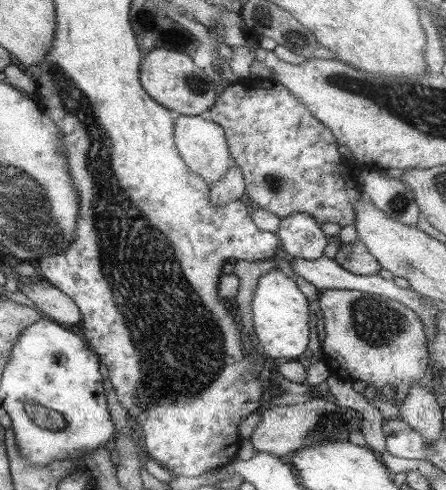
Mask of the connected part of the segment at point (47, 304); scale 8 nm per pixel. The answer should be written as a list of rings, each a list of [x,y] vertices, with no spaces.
[[[41,281],[35,284],[19,282],[17,289],[26,295],[33,303],[57,324],[64,327],[74,326],[79,323],[80,313],[78,307],[59,289]]]

